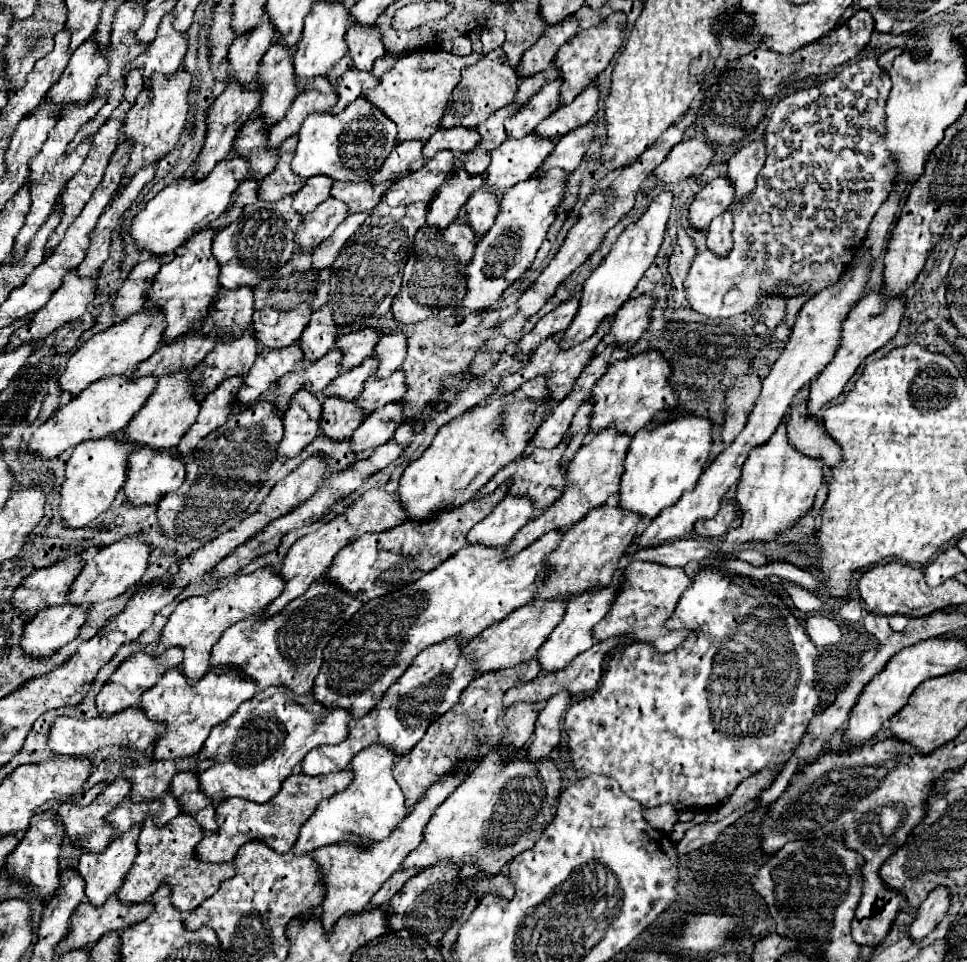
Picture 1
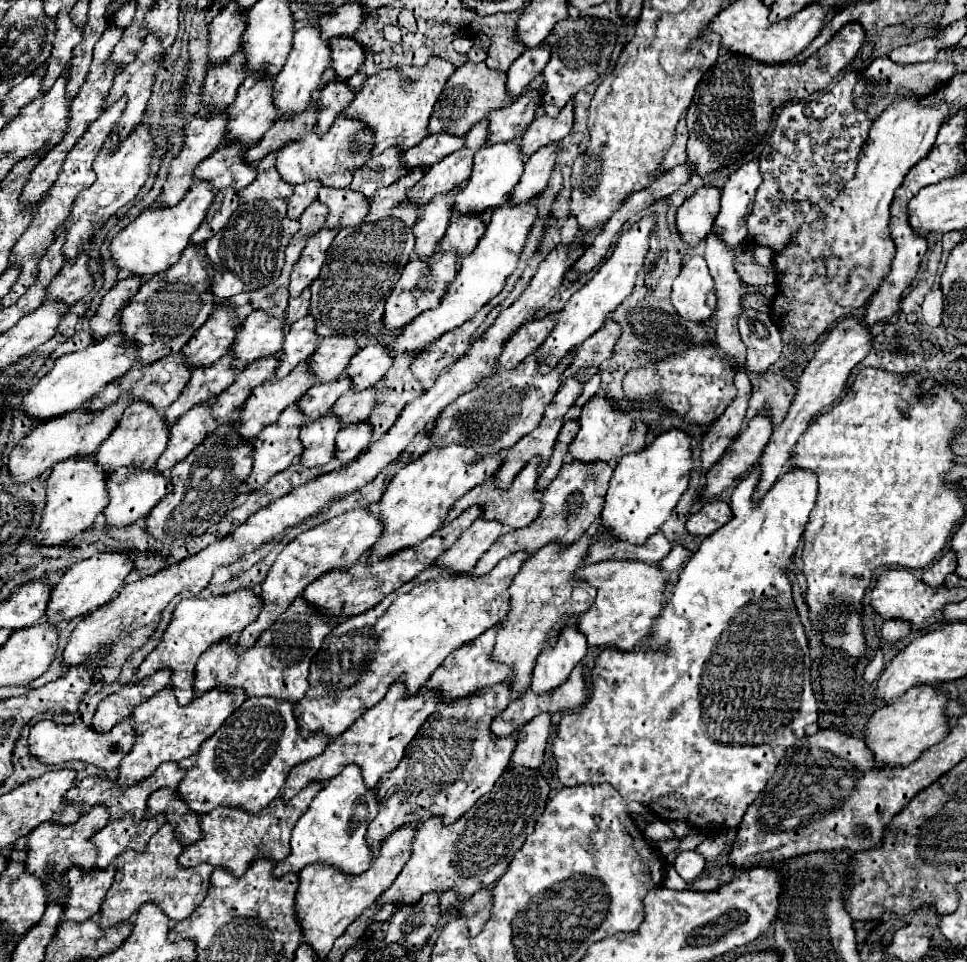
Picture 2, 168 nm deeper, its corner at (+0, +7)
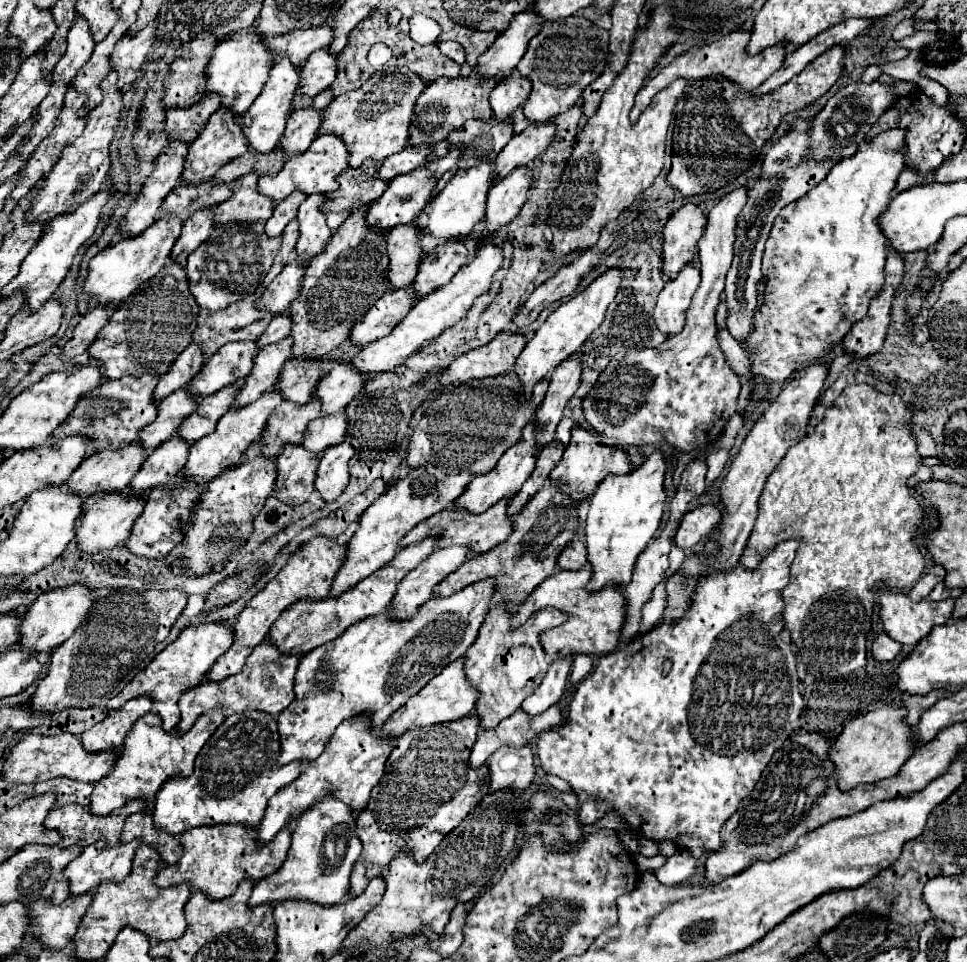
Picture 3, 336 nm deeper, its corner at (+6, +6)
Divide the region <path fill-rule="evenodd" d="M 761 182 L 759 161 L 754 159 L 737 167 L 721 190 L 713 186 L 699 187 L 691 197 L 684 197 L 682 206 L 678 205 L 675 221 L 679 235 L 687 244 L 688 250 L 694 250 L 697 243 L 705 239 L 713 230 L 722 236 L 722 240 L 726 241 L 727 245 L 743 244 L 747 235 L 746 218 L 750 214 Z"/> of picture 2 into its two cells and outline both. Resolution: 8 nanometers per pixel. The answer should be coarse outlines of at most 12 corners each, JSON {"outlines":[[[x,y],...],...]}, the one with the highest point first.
{"outlines":[[[748,161],[721,189],[713,230],[727,245],[746,240],[762,177],[759,161]],[[699,187],[675,215],[688,250],[713,231],[718,187]]]}

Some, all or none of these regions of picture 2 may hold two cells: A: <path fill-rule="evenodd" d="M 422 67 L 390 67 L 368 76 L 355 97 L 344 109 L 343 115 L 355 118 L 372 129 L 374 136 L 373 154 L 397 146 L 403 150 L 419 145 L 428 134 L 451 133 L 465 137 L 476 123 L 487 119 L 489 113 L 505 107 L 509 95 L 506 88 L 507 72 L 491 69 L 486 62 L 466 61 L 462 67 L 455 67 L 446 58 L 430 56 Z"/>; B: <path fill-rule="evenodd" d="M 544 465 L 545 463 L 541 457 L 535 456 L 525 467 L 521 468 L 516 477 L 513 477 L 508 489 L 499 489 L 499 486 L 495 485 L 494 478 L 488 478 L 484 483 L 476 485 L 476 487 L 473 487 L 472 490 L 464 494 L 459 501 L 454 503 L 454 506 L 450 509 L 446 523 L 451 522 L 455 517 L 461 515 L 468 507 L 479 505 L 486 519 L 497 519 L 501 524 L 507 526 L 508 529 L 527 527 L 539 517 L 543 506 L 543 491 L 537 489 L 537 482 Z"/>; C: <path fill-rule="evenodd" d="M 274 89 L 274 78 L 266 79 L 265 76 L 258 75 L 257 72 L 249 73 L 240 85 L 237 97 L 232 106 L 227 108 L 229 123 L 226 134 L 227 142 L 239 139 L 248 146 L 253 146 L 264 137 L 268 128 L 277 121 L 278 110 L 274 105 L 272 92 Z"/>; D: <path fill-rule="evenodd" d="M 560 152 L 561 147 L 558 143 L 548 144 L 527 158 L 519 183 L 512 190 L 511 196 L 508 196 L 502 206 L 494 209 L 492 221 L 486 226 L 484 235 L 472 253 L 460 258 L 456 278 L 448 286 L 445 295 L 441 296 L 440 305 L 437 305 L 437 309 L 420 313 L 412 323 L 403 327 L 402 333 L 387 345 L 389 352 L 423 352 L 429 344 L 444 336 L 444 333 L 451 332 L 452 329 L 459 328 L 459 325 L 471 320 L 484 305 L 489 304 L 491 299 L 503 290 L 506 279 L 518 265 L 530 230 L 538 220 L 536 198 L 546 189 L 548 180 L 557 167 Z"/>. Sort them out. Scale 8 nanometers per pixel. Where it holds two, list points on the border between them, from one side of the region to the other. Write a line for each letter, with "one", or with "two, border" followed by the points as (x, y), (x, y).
A: two, border (456, 68), (447, 79), (433, 105), (427, 124), (429, 133)
B: one
C: one
D: two, border (511, 196), (517, 203), (522, 203), (532, 197), (535, 198)

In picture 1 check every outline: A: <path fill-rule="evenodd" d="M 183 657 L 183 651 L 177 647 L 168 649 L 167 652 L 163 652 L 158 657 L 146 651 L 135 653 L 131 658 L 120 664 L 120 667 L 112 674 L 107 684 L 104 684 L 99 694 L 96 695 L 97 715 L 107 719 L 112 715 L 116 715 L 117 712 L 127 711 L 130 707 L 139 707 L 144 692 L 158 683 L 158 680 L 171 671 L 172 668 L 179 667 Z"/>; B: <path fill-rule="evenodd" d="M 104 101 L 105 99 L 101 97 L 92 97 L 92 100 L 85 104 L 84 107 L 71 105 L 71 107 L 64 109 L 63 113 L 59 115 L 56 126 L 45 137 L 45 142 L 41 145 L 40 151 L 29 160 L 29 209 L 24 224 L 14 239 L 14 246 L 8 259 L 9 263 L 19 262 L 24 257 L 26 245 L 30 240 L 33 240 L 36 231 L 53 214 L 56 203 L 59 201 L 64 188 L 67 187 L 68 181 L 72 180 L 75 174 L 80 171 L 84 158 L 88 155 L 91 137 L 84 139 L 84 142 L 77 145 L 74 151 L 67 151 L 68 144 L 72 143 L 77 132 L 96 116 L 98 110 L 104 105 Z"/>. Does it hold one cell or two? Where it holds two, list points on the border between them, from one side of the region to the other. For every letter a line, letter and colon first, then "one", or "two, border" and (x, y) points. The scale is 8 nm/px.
A: one
B: one

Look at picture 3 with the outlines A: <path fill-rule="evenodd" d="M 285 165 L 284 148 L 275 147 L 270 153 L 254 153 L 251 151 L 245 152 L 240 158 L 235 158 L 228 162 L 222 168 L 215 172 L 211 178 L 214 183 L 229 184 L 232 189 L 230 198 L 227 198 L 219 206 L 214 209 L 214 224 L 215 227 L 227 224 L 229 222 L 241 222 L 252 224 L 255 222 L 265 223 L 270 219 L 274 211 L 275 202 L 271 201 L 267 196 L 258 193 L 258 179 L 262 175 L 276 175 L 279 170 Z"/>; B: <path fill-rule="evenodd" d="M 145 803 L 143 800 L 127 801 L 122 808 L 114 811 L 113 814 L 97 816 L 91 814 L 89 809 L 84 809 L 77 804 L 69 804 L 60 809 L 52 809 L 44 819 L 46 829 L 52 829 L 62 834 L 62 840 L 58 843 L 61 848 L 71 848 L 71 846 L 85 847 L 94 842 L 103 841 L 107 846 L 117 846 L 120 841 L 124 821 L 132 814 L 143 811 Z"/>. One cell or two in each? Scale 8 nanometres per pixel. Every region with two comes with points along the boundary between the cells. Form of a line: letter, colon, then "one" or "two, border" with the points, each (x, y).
A: two, border (258, 177), (253, 171), (250, 171), (228, 183)
B: one

